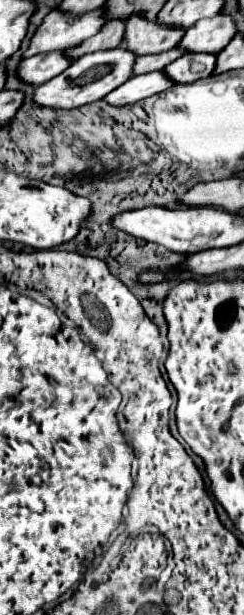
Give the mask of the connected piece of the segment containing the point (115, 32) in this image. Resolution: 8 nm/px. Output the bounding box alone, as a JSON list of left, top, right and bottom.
[67,21,125,61]

